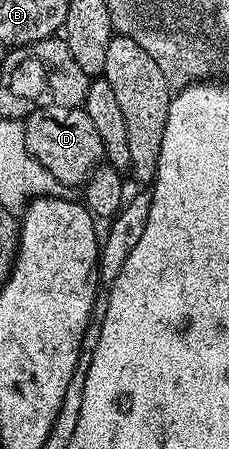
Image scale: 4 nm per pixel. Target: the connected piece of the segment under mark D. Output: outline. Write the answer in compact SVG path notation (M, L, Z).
M44 106L32 110L23 122L27 151L65 188L82 187L95 169L104 161L101 136L86 109Z

